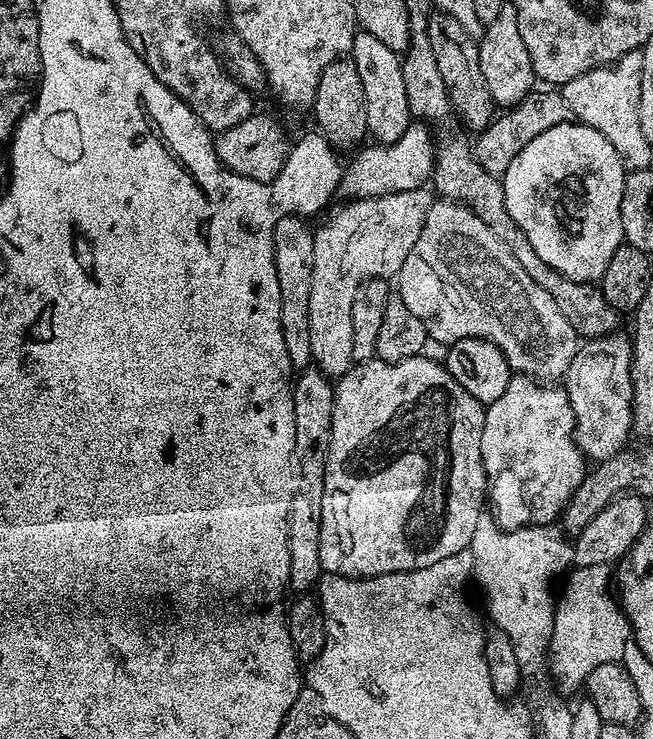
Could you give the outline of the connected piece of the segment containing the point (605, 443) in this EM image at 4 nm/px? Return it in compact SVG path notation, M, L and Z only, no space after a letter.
M614 331L579 345L562 377L576 419L576 445L589 461L599 462L621 451L632 432L632 342Z

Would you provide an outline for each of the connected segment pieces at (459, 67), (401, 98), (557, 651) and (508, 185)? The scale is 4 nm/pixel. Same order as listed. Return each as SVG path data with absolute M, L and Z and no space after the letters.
M436 10L428 17L428 37L430 47L434 49L434 58L438 61L438 70L442 73L442 82L446 82L446 94L452 103L452 111L472 134L479 134L492 123L494 105L490 90L486 90L486 77L482 75L482 62L478 62L480 49L477 37L466 34L450 14Z
M360 30L352 43L350 59L356 65L358 78L362 78L362 90L366 94L368 136L378 144L398 142L413 119L406 102L406 82L402 82L401 57L390 46L378 42L374 34Z
M609 565L573 567L563 584L564 593L559 593L556 601L554 630L548 639L546 668L549 673L552 671L562 691L576 692L585 687L588 675L598 666L623 661L630 642L630 629L624 612L610 591Z
M569 122L546 130L546 134L538 134L538 138L529 142L514 162L510 162L502 177L504 205L546 266L558 270L558 274L566 274L566 278L574 278L574 282L590 284L600 281L602 274L606 274L614 250L624 243L620 207L625 175L626 166L620 160L618 150L614 150L598 130L579 122Z

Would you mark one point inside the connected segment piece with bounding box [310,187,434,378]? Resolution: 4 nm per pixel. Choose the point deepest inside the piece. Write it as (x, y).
(368, 239)

